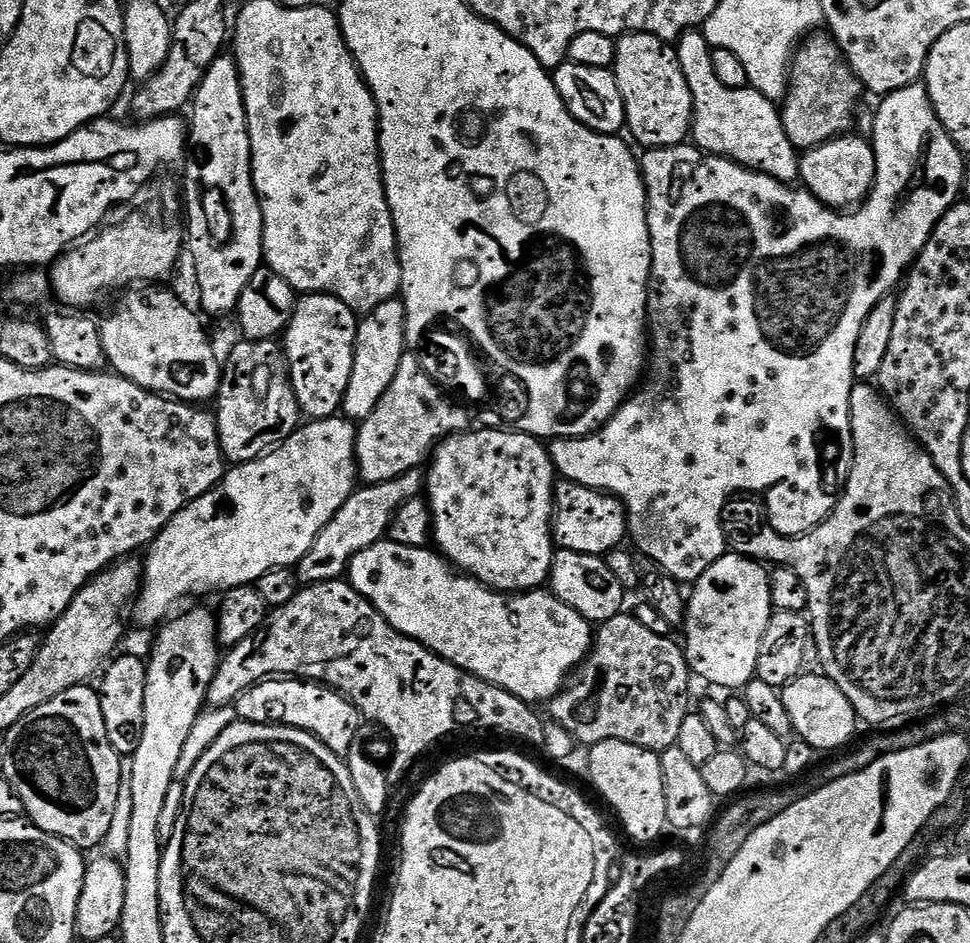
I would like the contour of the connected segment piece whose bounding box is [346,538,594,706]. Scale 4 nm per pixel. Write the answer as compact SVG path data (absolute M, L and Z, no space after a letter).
M385 538L374 546L370 546L358 554L354 554L354 558L348 563L346 576L352 587L358 590L358 594L362 594L370 601L386 617L390 622L390 626L397 628L403 636L409 636L410 639L416 640L420 644L425 644L429 650L435 652L443 660L448 660L455 668L461 668L462 671L476 676L480 680L490 682L494 686L498 686L502 690L506 690L510 694L522 698L527 704L533 706L540 706L543 700L545 702L551 702L555 700L557 694L565 691L566 681L587 660L588 653L592 651L592 642L594 639L593 625L586 618L582 618L582 614L578 614L578 610L566 606L566 602L562 602L557 596L553 596L551 591L496 592L493 588L487 588L485 584L481 584L480 581L473 580L471 576L461 574L459 571L454 570L452 565L440 555L439 551L433 550L431 547L411 548L410 546L395 544L393 540Z

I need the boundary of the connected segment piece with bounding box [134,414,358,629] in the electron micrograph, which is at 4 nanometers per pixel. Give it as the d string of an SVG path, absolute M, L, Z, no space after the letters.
M340 414L327 416L324 420L304 422L296 429L294 435L290 439L284 441L280 447L272 449L272 451L264 456L260 456L256 460L229 467L227 471L225 471L219 484L217 484L215 488L211 488L206 494L199 496L197 500L191 500L191 502L189 502L185 508L157 534L155 540L152 541L150 547L147 549L146 555L148 555L148 560L146 559L143 563L144 579L142 581L142 591L134 601L134 613L136 612L137 622L144 628L154 627L153 629L155 629L157 626L163 625L165 621L173 615L172 607L174 607L179 600L186 599L187 596L200 596L203 592L217 592L217 594L223 594L227 592L229 588L252 586L255 585L256 581L262 578L262 574L266 574L266 570L270 570L271 568L292 568L299 564L300 560L310 550L310 546L314 546L314 538L318 538L318 534L324 529L326 522L330 522L336 517L336 512L342 510L344 503L352 497L353 492L355 492L358 487L358 469L356 467L357 431L357 425Z

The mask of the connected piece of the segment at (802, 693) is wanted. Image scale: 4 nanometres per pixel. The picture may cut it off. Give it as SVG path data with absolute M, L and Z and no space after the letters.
M801 674L798 679L784 685L782 695L786 714L790 714L792 731L799 739L805 740L817 753L832 754L853 743L852 735L856 732L858 717L846 694L838 690L838 686L829 676L808 675Z

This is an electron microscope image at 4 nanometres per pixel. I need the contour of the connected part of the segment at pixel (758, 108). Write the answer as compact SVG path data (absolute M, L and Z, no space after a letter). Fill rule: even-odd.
M703 31L683 32L674 47L692 95L691 143L710 156L723 156L751 172L760 172L789 186L795 185L800 178L801 153L784 133L781 109L751 86L722 86L714 74L712 48Z

